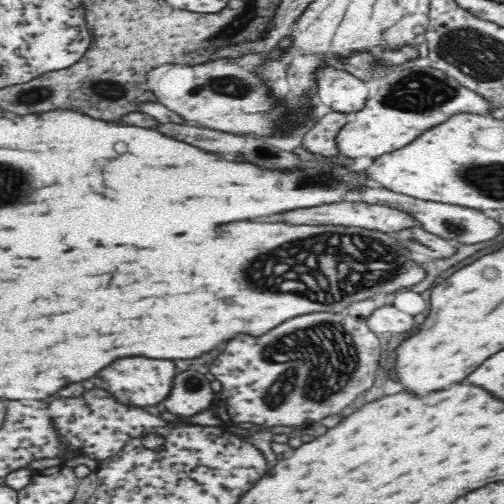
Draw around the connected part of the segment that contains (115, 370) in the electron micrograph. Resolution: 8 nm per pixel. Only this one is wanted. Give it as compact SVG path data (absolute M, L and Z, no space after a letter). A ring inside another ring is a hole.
M126 358L118 360L118 364L110 364L106 372L100 372L94 376L94 384L102 390L106 390L118 404L122 406L154 406L154 404L164 404L166 396L172 390L176 376L176 366L172 360L146 360L146 358Z

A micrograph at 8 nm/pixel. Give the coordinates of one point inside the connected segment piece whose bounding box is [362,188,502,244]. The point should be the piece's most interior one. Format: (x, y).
(455, 223)

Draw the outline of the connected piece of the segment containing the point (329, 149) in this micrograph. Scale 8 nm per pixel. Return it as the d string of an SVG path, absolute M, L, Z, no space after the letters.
M330 112L326 114L312 130L304 136L304 148L310 154L320 154L324 158L334 158L340 154L338 134L348 126L348 112Z

